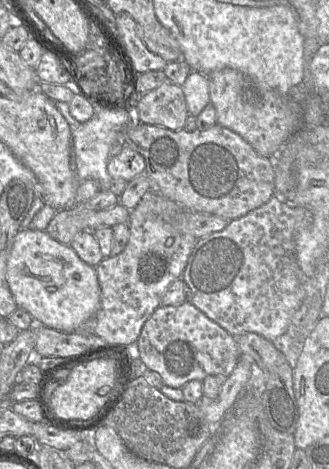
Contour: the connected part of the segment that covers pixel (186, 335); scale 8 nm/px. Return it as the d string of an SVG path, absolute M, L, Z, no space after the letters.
M188 301L181 305L160 305L143 325L136 344L142 364L157 372L164 385L172 388L182 388L192 380L203 381L210 375L228 377L241 356L235 338Z

